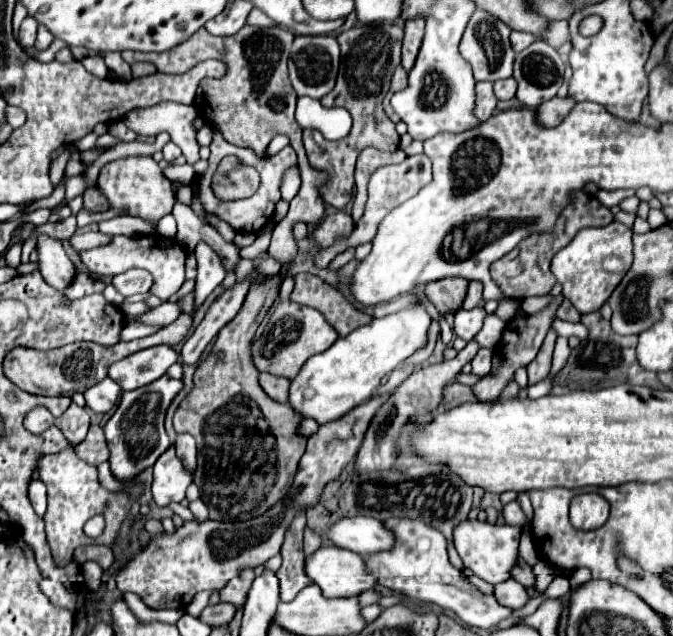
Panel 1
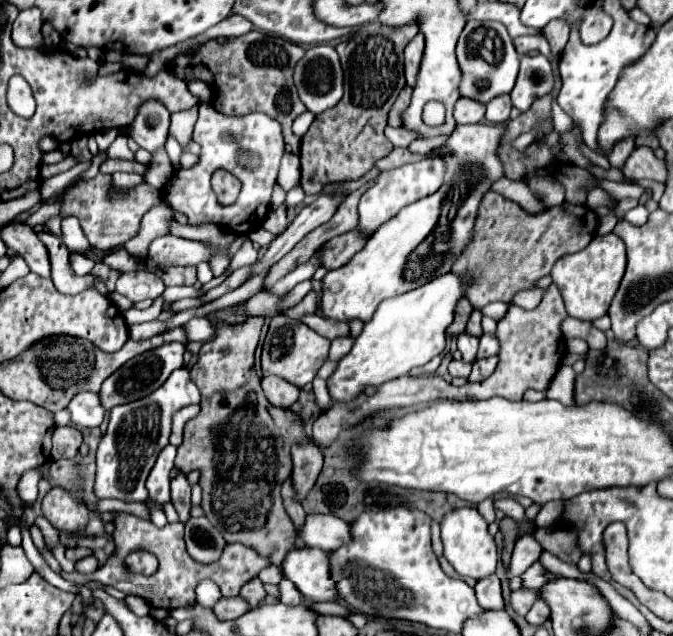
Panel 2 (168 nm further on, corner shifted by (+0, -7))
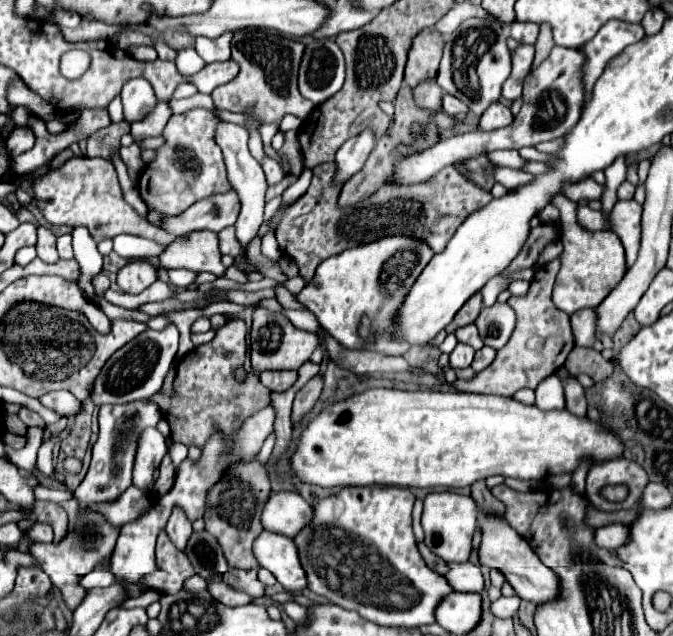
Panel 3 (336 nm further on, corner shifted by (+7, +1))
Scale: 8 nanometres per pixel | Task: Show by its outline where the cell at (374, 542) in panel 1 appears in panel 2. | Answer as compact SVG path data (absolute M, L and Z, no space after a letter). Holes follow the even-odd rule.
M309 514L301 530L301 538L305 540L307 546L333 552L333 548L341 548L341 544L349 544L353 536L349 536L347 520L325 514Z

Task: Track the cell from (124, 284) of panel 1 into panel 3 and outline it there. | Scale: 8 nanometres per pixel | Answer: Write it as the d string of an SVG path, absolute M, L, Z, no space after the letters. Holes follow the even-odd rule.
M128 262L118 272L118 286L126 294L140 294L156 282L156 272L148 262Z

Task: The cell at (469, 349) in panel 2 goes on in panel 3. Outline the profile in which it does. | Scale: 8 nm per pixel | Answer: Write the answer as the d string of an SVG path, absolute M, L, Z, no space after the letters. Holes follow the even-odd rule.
M458 344L454 348L454 352L450 354L450 366L452 368L468 368L474 360L474 348L470 348L468 344Z

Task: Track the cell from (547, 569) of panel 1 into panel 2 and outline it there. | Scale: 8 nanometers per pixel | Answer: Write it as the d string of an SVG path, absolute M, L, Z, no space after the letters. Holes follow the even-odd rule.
M519 588L519 590L515 590L511 594L511 606L515 608L517 614L525 616L531 610L535 598L537 598L537 592L535 590L531 590L531 588Z

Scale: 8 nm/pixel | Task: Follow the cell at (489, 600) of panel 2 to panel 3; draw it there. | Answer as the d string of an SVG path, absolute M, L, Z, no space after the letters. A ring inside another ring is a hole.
M466 562L466 564L448 564L448 572L444 578L448 584L458 592L482 592L484 578L478 566Z

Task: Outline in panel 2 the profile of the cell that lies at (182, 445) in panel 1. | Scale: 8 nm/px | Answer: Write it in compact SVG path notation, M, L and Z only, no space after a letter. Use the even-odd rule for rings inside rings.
M181 470L171 480L171 500L173 500L175 510L179 512L179 520L185 524L191 510L191 484L187 480L187 474Z

